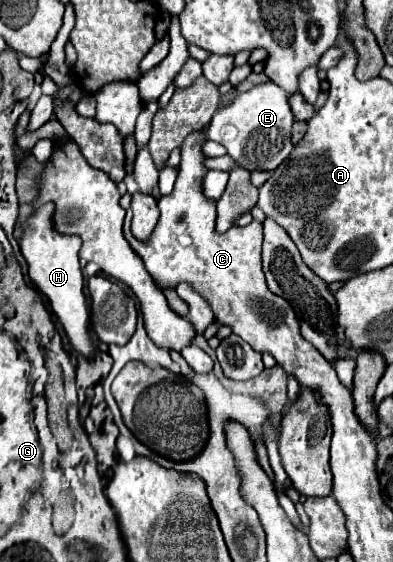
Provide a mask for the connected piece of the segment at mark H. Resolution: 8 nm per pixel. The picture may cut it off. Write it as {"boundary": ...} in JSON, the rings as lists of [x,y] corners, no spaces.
{"boundary":[[[52,203],[40,205],[30,211],[28,223],[24,223],[24,239],[20,239],[22,255],[28,263],[28,277],[50,299],[50,307],[62,323],[72,347],[82,355],[94,355],[92,341],[88,337],[88,303],[84,297],[84,277],[80,271],[78,251],[82,245],[80,235],[64,235],[56,231],[52,223]]]}

